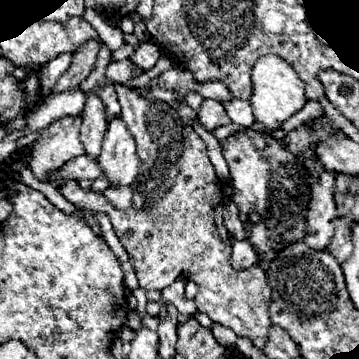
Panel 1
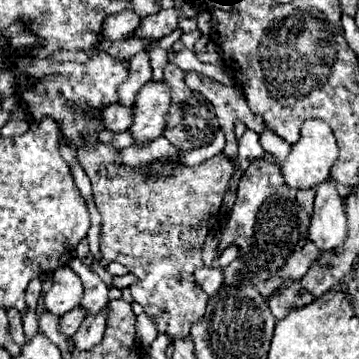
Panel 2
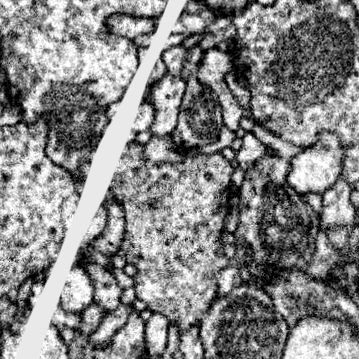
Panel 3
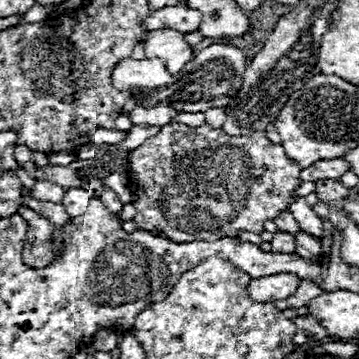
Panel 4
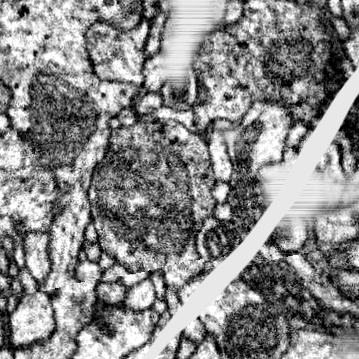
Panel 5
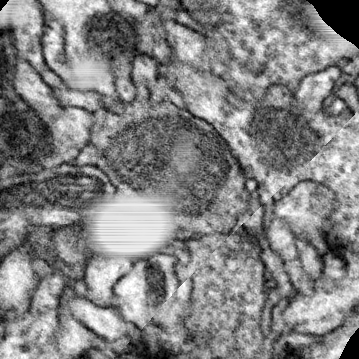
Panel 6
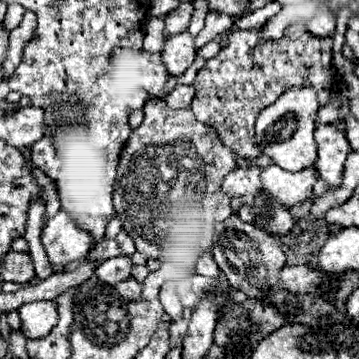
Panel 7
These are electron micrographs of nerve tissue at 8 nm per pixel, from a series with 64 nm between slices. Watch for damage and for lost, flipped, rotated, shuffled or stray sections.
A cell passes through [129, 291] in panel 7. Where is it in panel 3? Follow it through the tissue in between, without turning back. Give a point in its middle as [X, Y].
[91, 318]

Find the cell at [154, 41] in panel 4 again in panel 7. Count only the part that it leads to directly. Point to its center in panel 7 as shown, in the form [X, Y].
[291, 188]

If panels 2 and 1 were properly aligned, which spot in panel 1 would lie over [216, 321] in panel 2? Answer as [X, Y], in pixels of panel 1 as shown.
[282, 289]

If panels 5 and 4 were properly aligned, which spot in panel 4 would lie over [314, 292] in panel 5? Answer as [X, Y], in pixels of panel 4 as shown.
[284, 52]

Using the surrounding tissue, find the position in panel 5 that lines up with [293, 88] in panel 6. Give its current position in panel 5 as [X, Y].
[15, 145]

